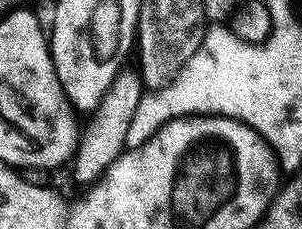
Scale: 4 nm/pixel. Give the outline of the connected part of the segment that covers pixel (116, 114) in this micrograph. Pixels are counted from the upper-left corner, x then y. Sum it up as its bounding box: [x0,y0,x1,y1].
[71,68,145,185]

